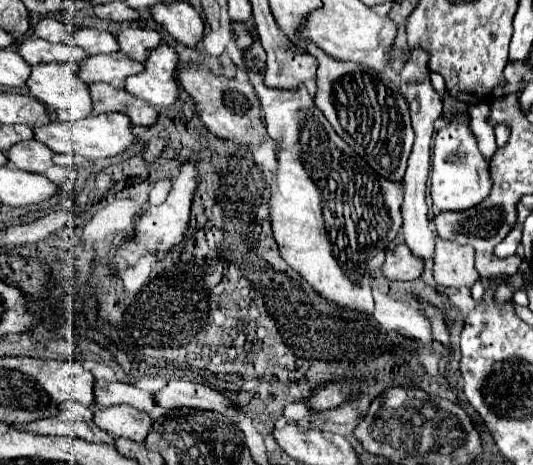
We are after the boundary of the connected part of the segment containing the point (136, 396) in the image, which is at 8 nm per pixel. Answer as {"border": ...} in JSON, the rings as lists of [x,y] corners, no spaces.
{"border":[[[97,381],[95,383],[95,407],[109,407],[109,405],[131,405],[139,411],[153,411],[157,407],[157,403],[153,401],[153,393],[141,391],[135,385],[127,385],[127,383],[119,383],[119,381]]]}

